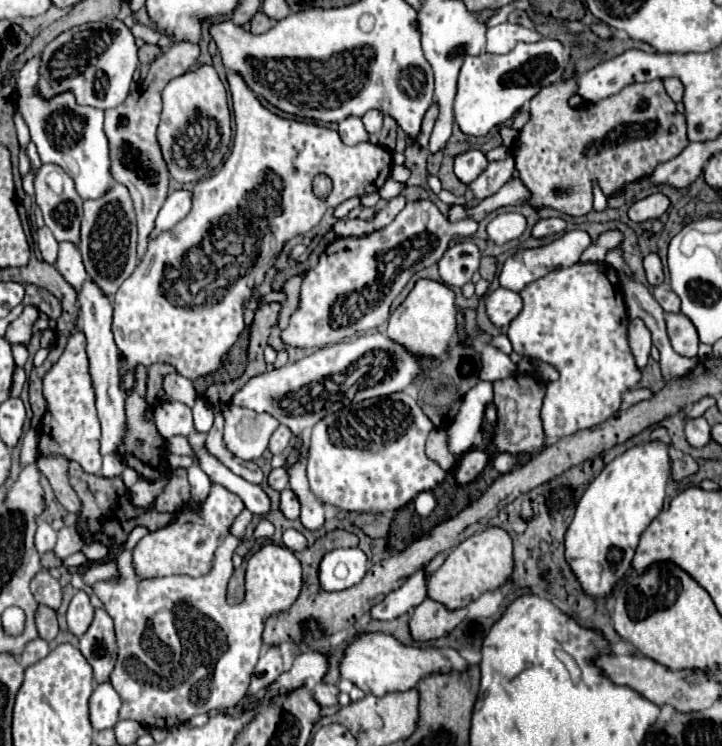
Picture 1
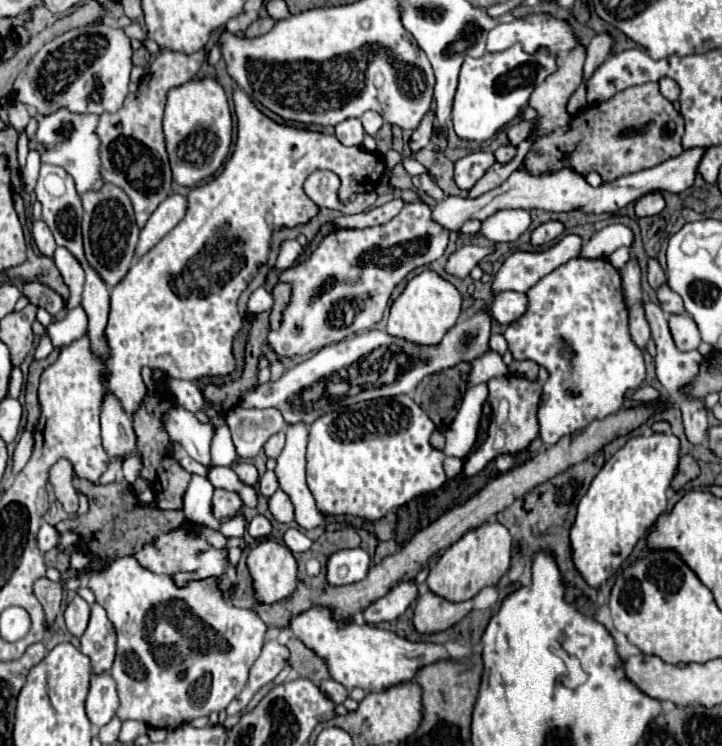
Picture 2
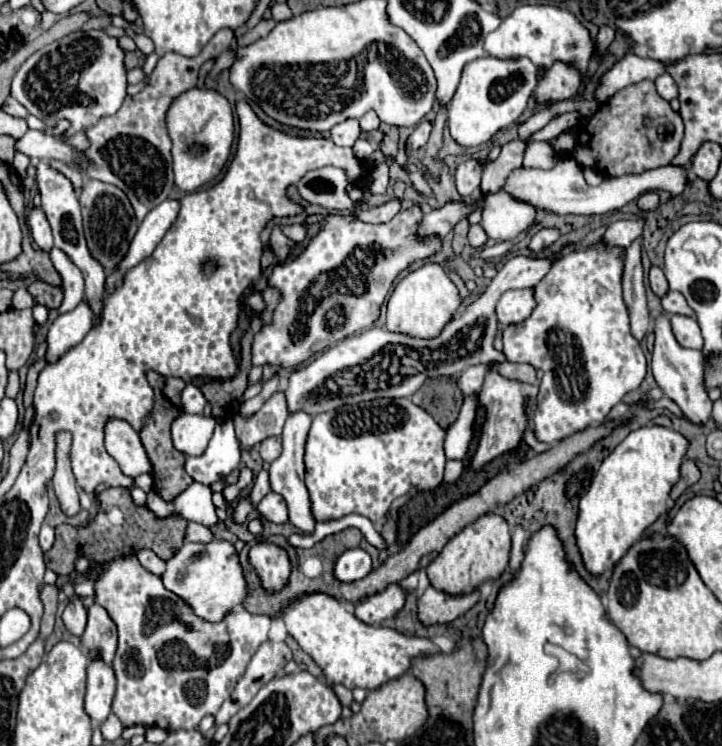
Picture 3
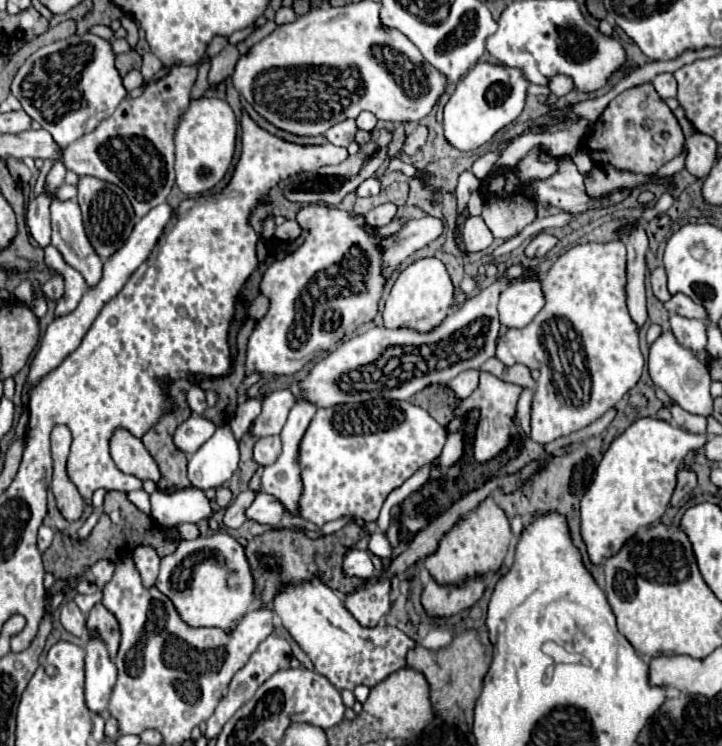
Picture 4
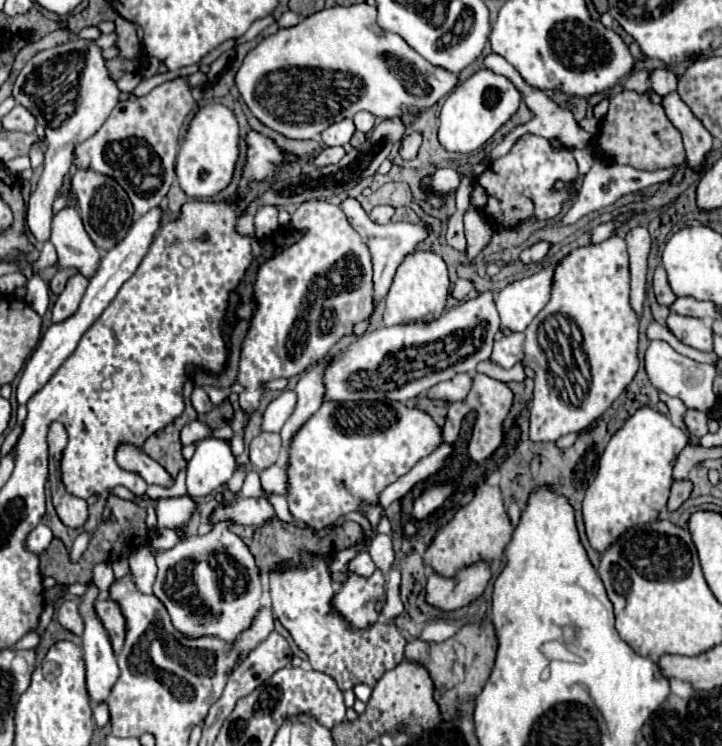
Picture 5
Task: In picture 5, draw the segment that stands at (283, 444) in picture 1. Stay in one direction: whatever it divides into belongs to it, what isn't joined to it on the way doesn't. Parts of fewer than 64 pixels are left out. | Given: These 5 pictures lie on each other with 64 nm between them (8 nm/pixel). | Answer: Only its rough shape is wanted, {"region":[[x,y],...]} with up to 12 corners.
{"region":[[260,432],[250,442],[254,470],[270,468],[282,452],[280,434]]}

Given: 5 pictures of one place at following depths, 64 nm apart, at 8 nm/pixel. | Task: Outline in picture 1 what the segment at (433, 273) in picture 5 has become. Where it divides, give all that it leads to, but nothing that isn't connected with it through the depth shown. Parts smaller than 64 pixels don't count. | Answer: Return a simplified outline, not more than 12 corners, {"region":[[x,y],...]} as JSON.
{"region":[[420,278],[388,336],[440,358],[456,334],[456,294]]}

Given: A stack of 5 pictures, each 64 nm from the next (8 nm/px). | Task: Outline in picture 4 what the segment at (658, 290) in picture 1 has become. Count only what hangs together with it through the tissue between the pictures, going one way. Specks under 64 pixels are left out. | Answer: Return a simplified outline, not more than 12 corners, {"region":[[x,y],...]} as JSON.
{"region":[[686,294],[672,296],[664,306],[670,314],[706,320],[706,310]]}

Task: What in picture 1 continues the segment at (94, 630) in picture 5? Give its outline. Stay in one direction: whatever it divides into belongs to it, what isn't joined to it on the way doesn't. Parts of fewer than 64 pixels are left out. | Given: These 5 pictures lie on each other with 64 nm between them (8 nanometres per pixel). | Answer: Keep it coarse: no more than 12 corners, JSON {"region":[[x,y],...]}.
{"region":[[110,682],[94,686],[88,706],[96,730],[118,722],[120,696]]}

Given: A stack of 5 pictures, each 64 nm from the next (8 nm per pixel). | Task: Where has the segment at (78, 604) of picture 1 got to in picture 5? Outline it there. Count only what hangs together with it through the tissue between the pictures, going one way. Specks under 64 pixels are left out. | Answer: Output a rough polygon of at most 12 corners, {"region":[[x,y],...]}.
{"region":[[62,602],[58,622],[80,636],[84,630],[78,604]]}

